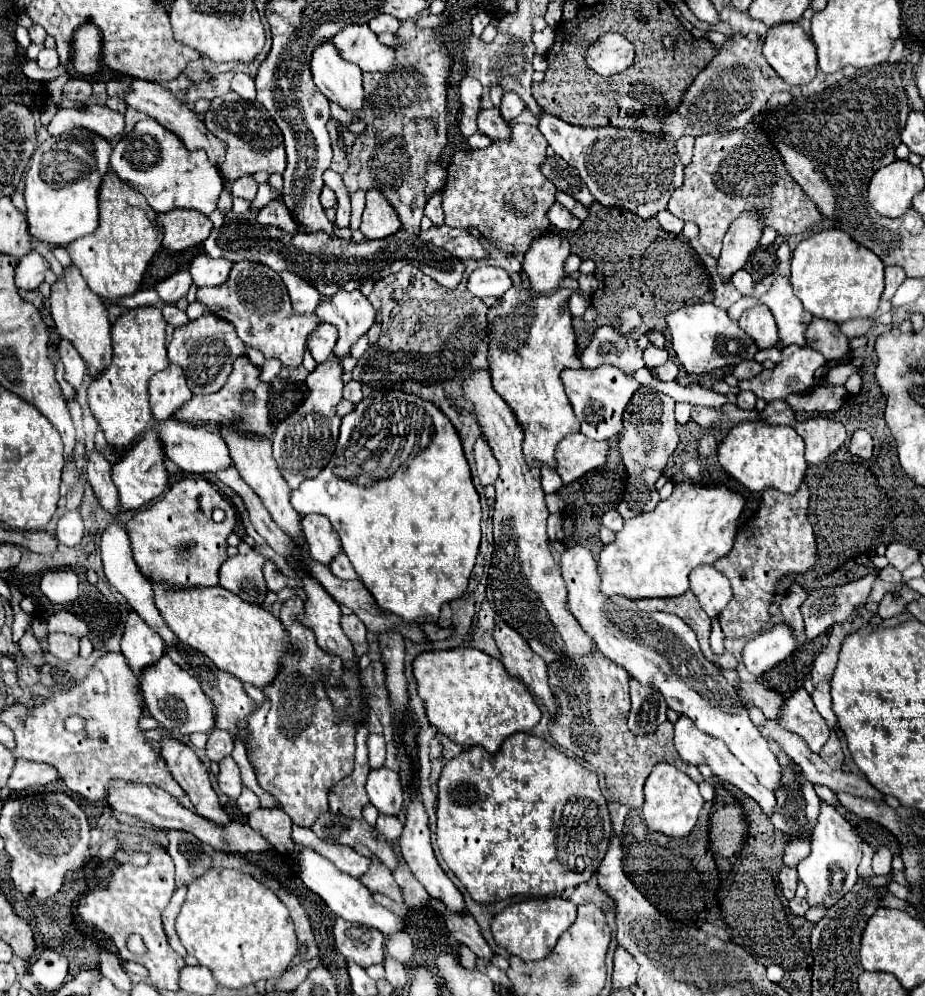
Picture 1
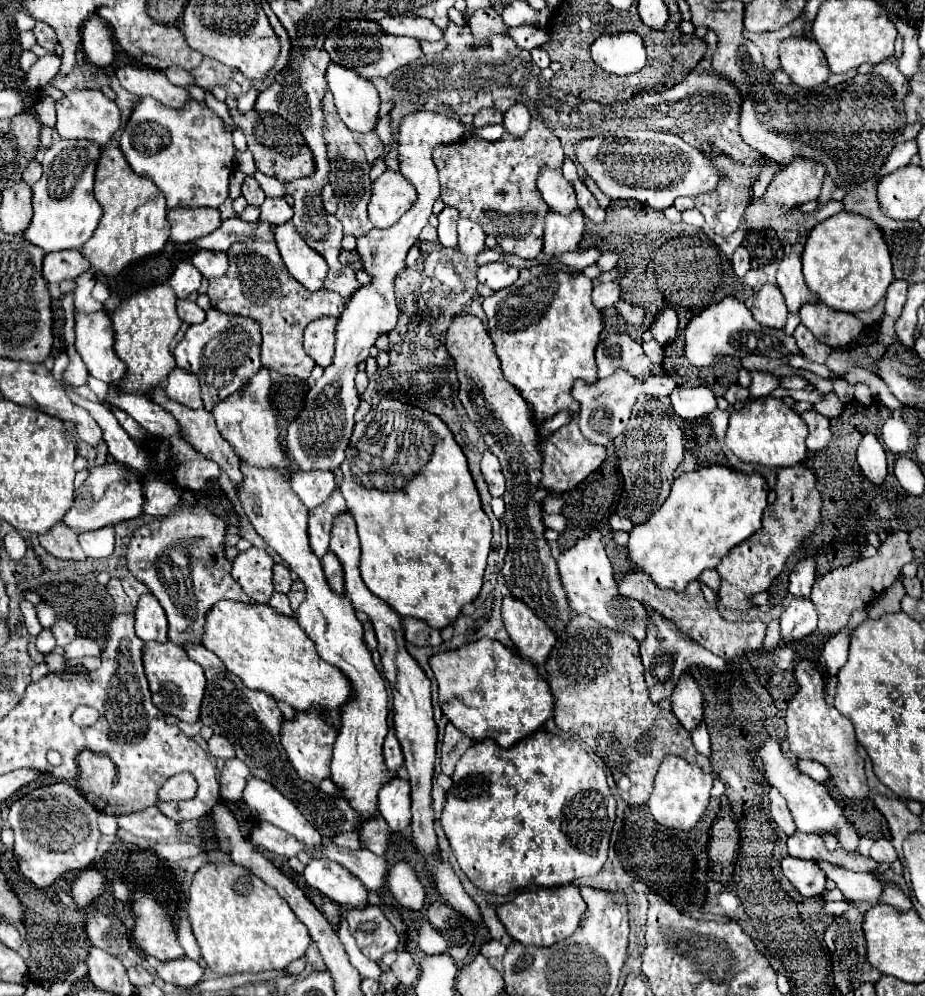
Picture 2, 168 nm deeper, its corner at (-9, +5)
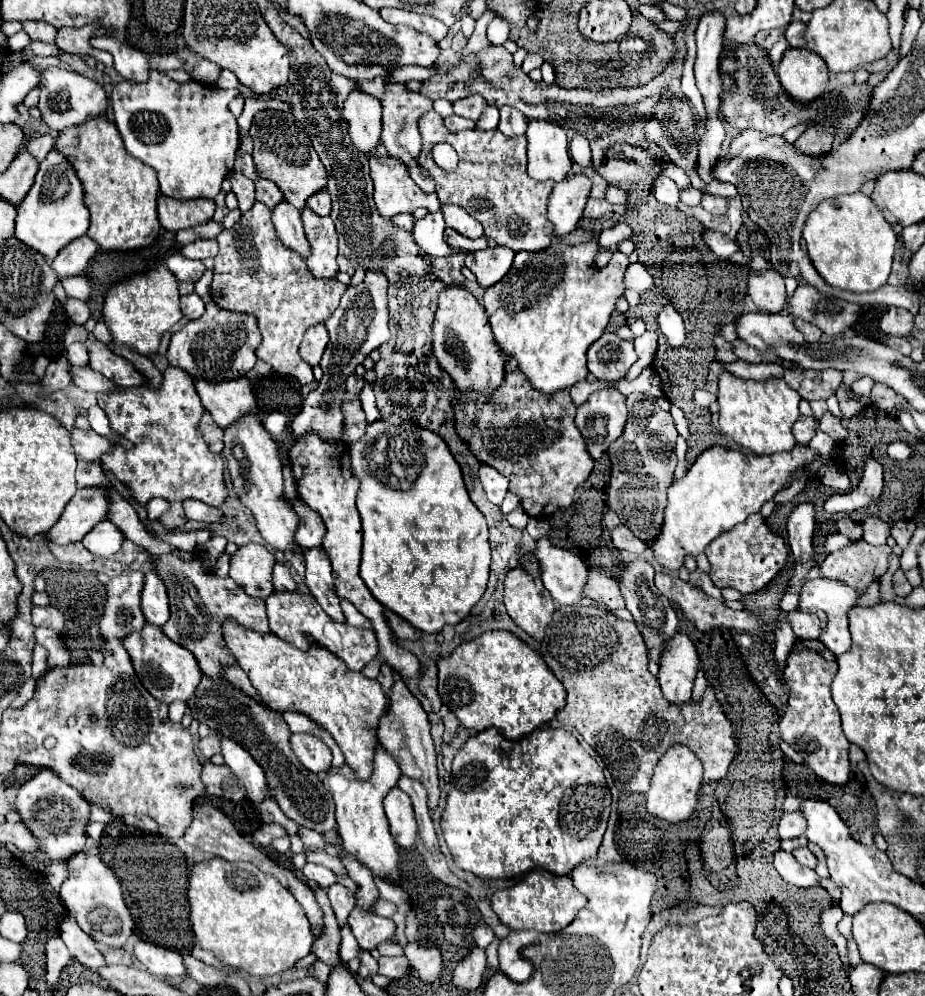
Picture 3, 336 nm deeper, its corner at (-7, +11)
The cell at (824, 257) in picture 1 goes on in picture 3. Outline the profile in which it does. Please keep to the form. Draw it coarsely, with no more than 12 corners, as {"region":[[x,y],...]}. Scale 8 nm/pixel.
{"region":[[870,196],[824,200],[804,226],[834,288],[886,284],[896,234]]}

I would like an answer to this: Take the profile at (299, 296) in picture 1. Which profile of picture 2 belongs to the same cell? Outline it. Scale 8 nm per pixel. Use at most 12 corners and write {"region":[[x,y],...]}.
{"region":[[276,228],[288,272],[308,292],[324,286],[328,266],[294,230]]}

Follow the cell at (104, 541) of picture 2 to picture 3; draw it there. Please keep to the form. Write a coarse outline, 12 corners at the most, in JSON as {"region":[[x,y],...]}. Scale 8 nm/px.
{"region":[[102,520],[82,540],[94,556],[112,556],[122,532]]}

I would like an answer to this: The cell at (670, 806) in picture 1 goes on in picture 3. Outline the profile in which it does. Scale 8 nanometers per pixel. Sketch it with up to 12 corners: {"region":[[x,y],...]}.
{"region":[[684,744],[658,762],[646,810],[666,822],[696,806],[702,762]]}

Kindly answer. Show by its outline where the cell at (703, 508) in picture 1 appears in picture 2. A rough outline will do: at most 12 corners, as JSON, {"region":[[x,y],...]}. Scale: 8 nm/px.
{"region":[[706,466],[630,530],[630,570],[684,590],[760,530],[758,472]]}

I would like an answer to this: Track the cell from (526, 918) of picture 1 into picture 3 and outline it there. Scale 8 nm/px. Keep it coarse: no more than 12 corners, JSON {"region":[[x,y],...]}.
{"region":[[534,868],[490,902],[512,930],[558,932],[588,898]]}

